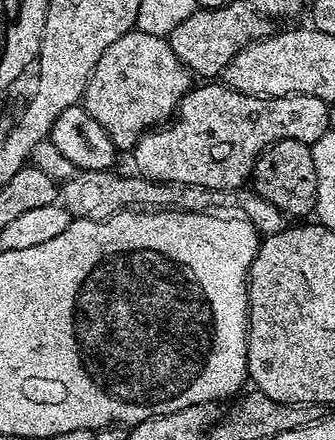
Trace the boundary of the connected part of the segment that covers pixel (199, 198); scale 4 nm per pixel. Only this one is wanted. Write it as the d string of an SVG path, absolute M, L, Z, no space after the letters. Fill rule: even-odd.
M78 171L60 185L60 203L69 211L71 218L80 221L103 221L117 213L134 211L157 211L179 209L185 213L225 214L233 211L254 224L259 235L279 233L287 228L288 218L259 193L243 187L233 191L205 189L195 185L167 185L165 182L150 181L147 177L131 175L125 177L119 171Z

